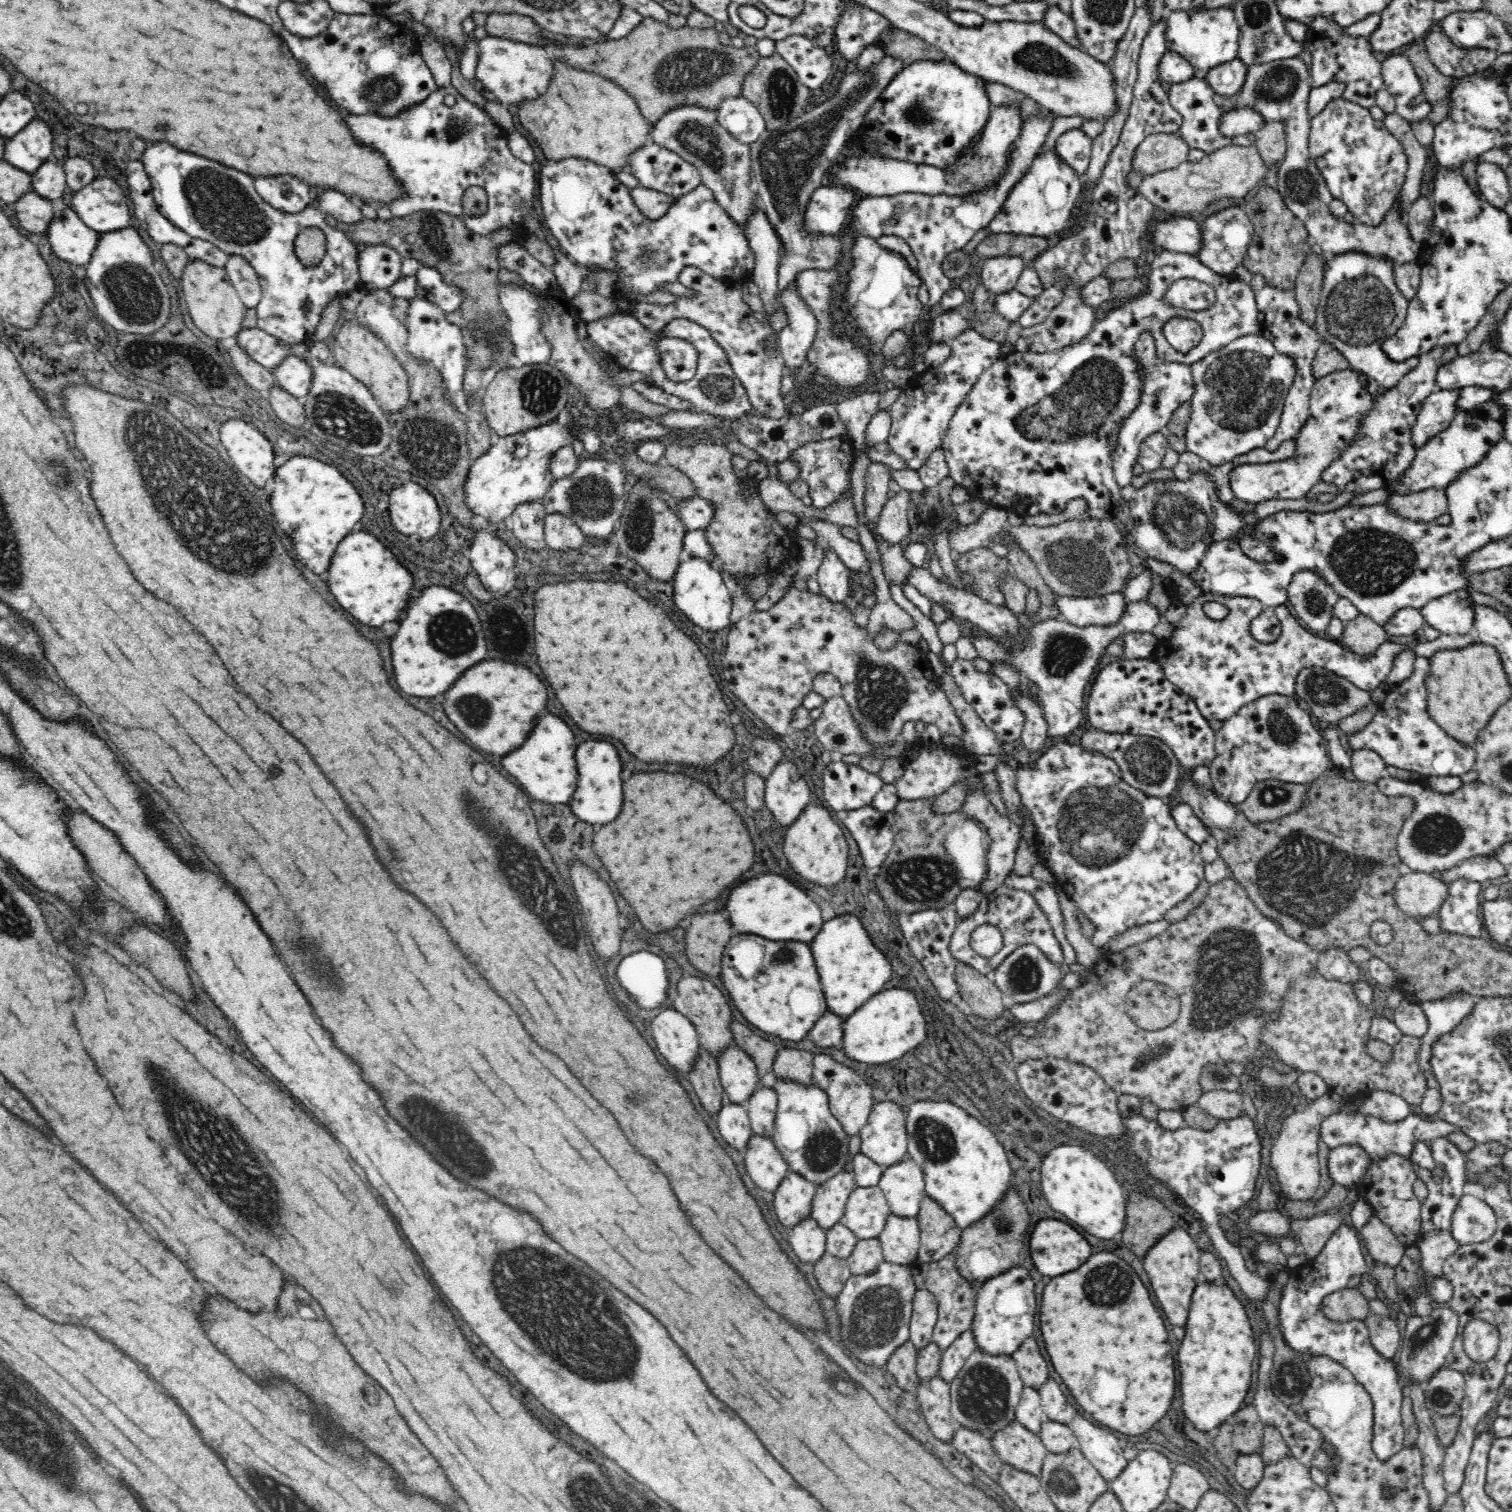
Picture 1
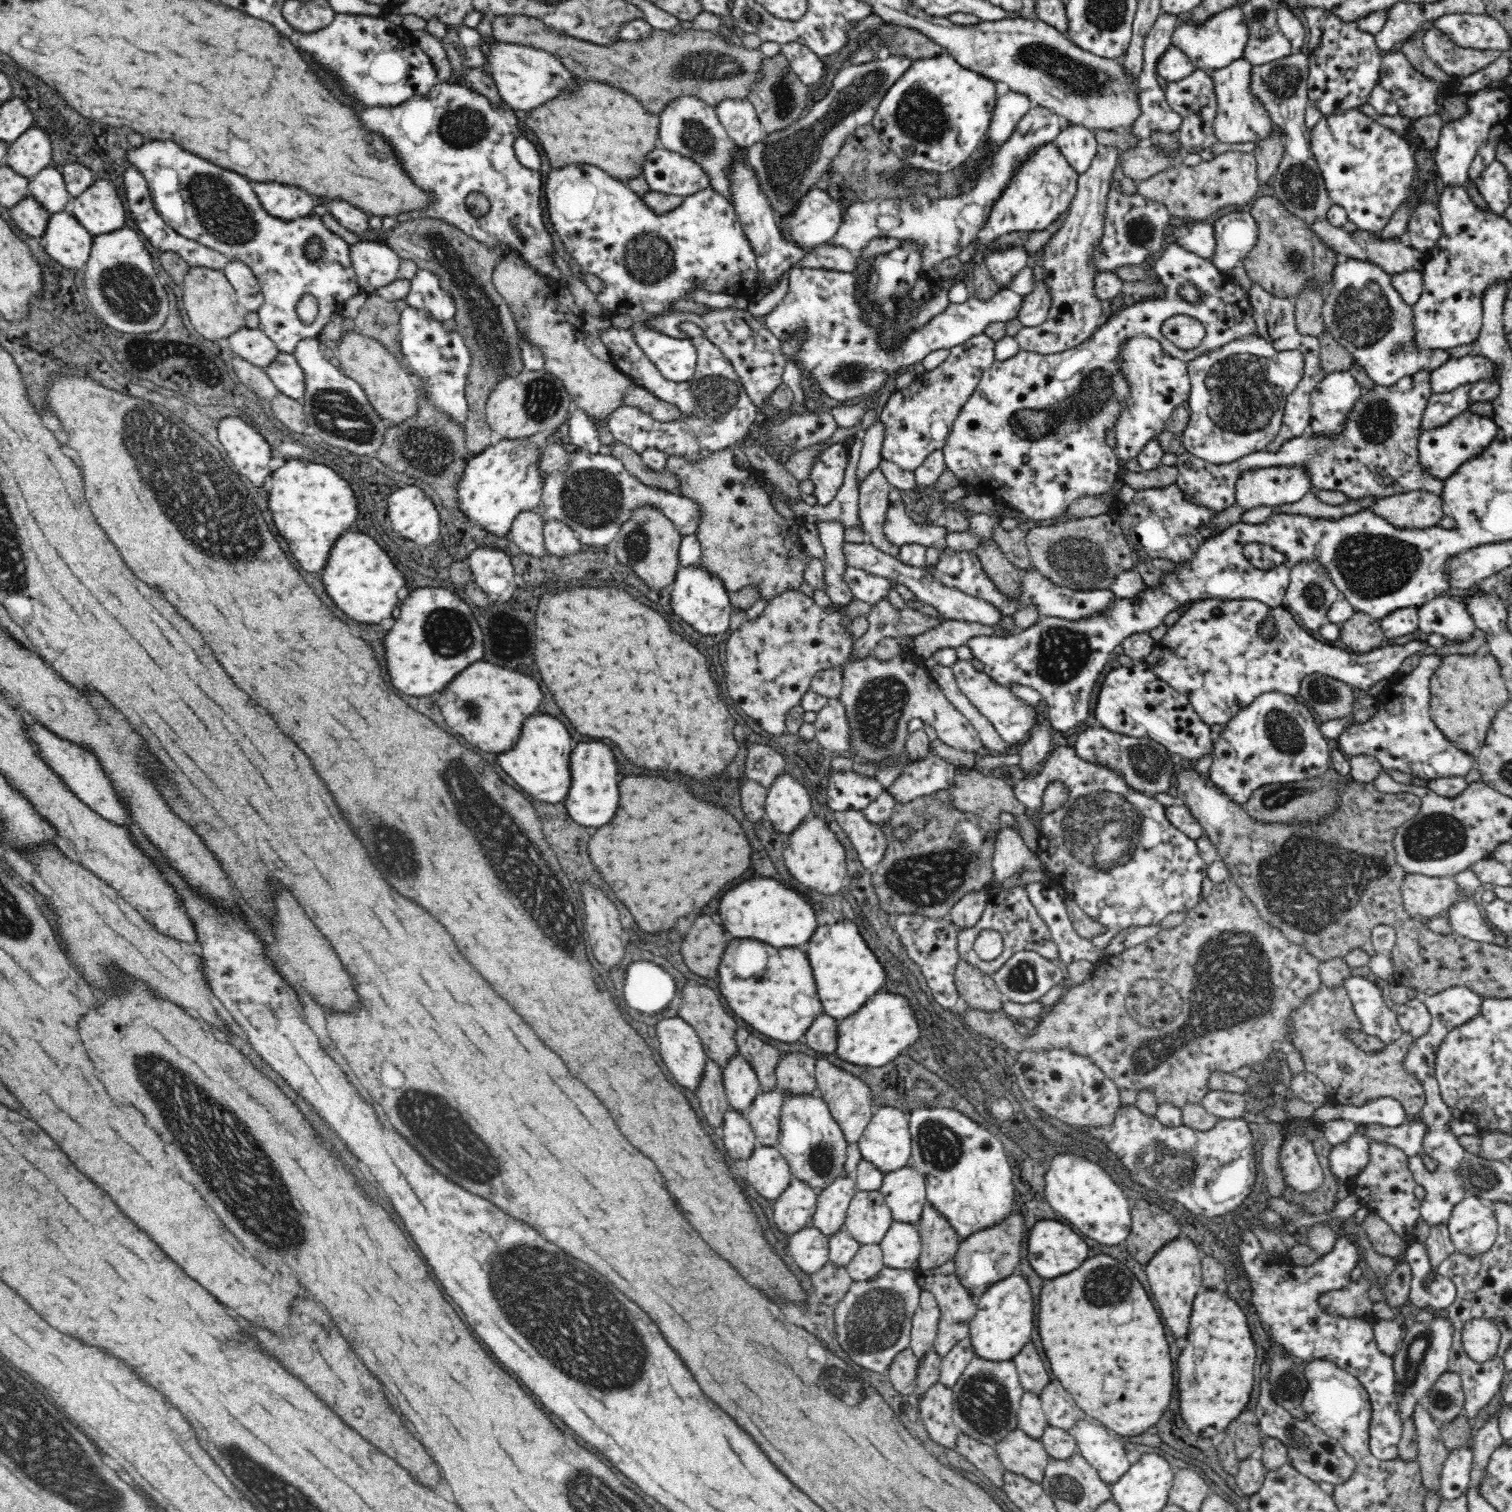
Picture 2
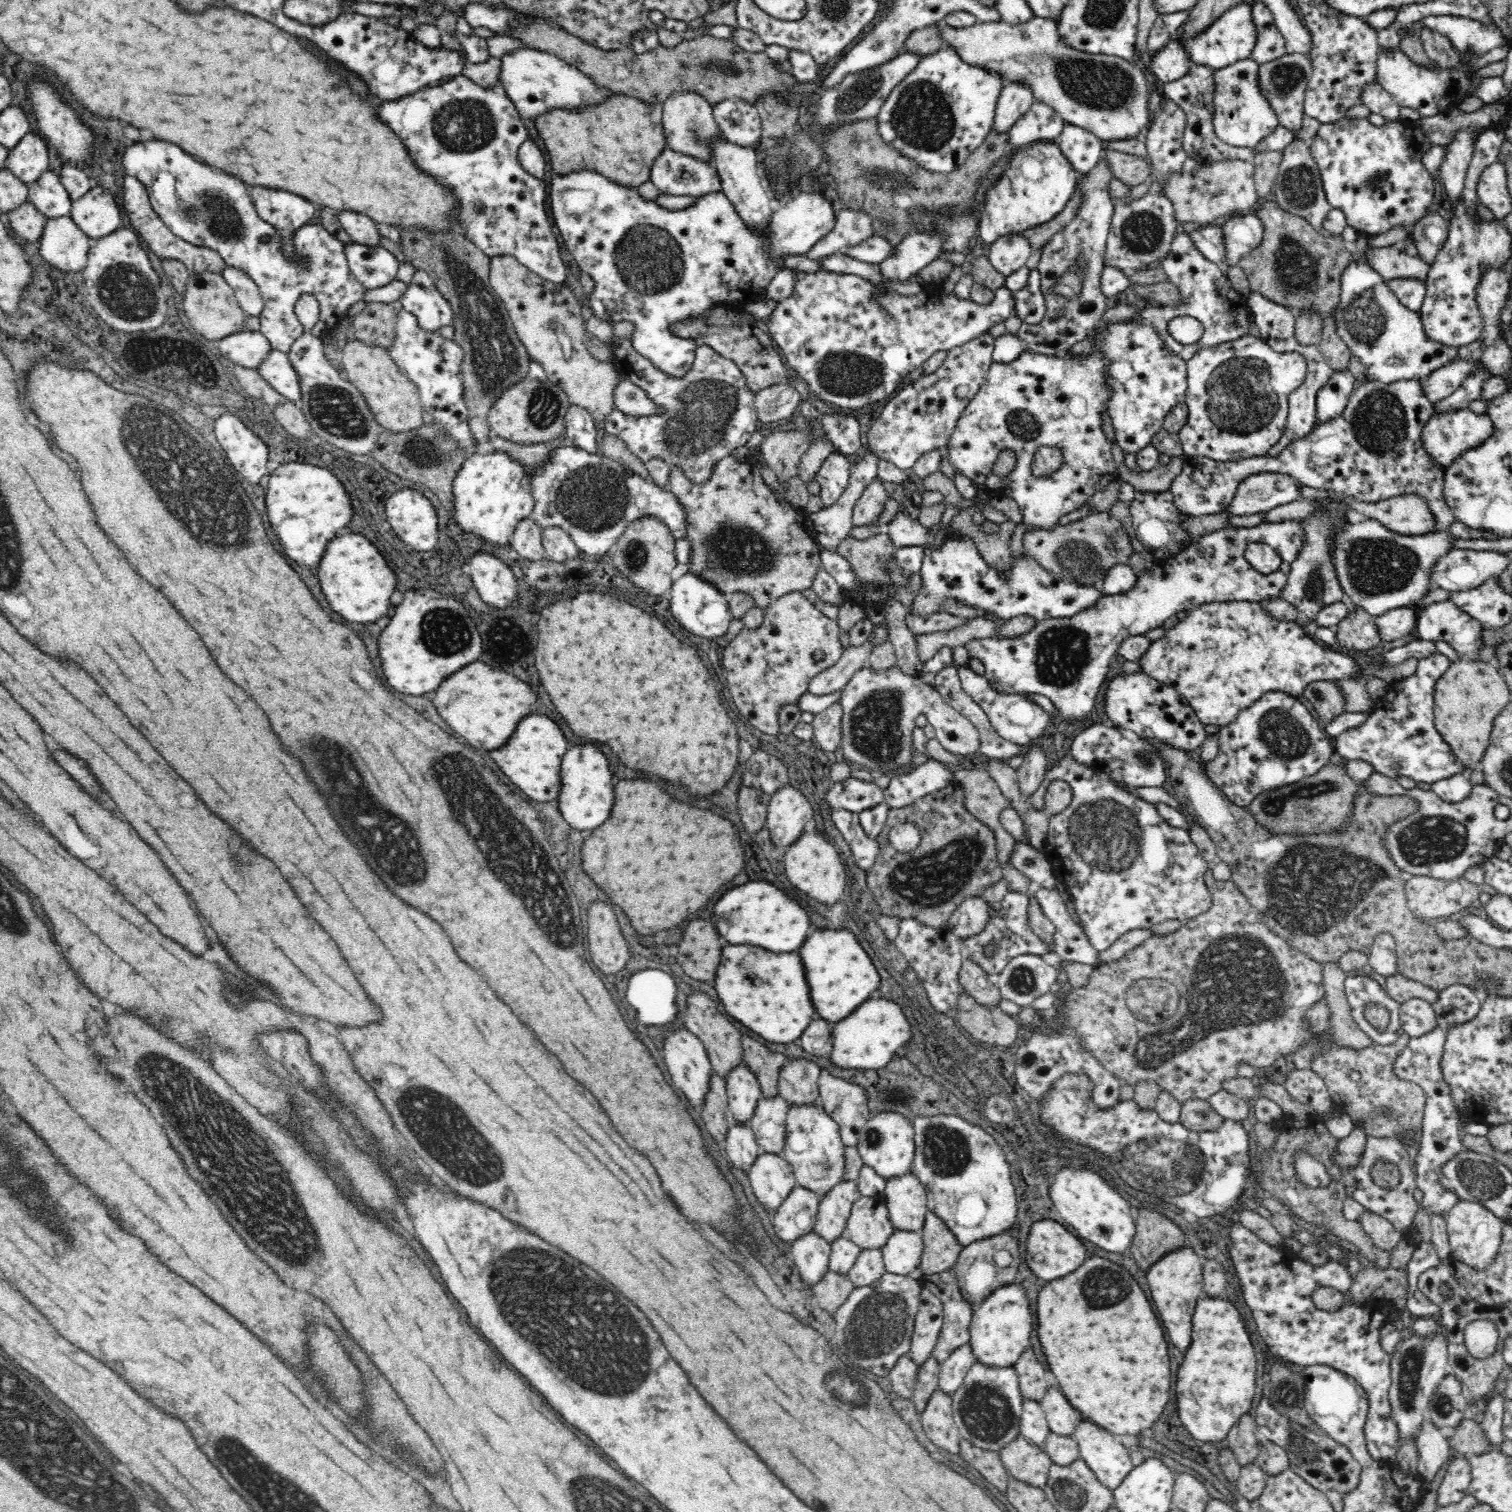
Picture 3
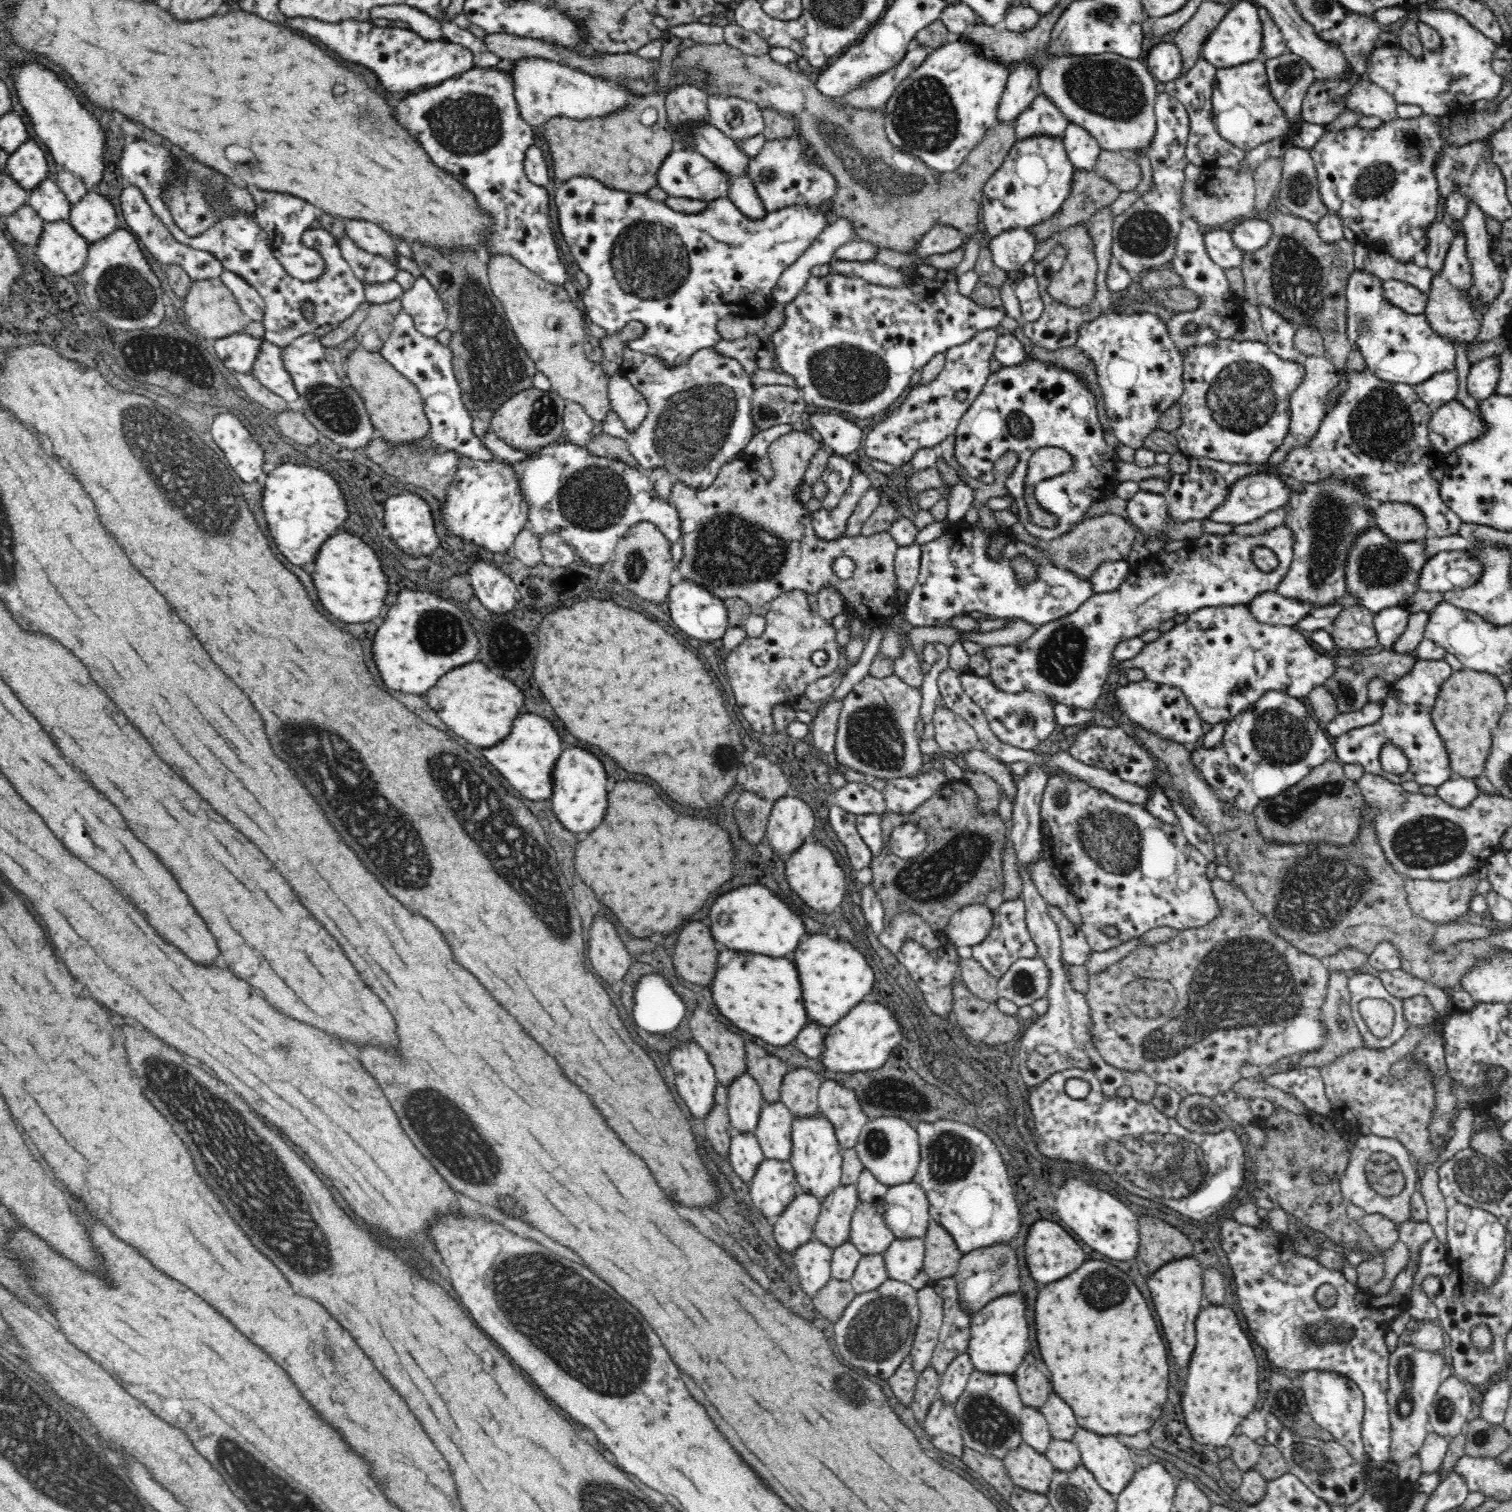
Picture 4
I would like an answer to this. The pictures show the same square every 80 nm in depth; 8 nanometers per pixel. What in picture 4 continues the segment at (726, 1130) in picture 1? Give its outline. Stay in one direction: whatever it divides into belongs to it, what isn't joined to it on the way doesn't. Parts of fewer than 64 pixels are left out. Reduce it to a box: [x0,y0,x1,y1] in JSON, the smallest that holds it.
[729,1133,764,1186]

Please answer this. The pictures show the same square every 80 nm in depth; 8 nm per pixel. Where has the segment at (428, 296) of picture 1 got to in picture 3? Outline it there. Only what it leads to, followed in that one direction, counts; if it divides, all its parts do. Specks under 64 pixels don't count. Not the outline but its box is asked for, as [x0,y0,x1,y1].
[399,270,452,332]

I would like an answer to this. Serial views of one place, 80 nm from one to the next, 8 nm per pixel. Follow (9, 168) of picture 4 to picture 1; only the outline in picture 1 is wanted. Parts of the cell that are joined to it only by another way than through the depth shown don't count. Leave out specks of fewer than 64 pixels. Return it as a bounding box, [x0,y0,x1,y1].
[4,118,54,175]

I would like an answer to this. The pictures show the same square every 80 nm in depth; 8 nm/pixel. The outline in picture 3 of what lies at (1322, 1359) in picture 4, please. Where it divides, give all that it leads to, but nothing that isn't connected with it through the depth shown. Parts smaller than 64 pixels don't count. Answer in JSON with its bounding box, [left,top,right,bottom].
[1228,1222,1398,1463]

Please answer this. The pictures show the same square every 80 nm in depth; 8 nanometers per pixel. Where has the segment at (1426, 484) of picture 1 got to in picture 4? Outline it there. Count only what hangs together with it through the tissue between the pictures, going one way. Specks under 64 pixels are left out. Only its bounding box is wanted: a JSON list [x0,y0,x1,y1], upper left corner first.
[1428,398,1484,456]

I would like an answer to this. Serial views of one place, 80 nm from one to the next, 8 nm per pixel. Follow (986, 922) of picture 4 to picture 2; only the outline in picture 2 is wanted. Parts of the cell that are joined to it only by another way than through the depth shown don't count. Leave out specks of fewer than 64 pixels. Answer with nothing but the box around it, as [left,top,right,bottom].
[948,890,988,930]

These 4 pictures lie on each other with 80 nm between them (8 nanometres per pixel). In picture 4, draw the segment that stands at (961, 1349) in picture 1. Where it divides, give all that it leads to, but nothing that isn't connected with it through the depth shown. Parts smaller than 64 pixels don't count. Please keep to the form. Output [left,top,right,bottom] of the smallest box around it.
[938,1353,974,1405]

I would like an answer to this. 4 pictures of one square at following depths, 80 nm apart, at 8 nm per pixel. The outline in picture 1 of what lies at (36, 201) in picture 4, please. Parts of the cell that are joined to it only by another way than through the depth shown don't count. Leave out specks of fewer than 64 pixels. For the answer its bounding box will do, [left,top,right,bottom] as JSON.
[31,159,67,203]

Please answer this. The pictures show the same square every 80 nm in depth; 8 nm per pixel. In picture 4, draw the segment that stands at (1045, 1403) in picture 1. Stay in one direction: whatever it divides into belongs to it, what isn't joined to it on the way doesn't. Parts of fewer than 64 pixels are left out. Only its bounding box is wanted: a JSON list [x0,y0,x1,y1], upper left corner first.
[1040,1394,1080,1441]

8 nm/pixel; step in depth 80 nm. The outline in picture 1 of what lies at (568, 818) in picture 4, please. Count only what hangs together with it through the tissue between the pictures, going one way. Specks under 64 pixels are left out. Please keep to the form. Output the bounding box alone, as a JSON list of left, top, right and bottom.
[566,742,622,824]

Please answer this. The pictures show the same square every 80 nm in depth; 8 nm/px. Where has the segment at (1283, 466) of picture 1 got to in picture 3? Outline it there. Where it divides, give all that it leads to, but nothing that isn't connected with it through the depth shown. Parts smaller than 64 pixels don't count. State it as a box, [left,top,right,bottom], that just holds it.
[1223,369,1358,516]

